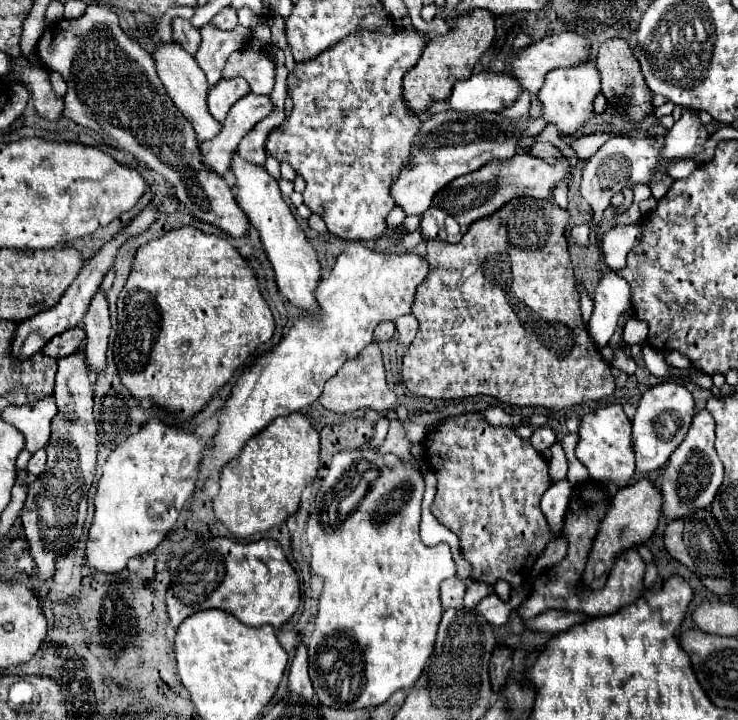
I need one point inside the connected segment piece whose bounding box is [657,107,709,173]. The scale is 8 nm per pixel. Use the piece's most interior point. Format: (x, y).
(686, 138)

